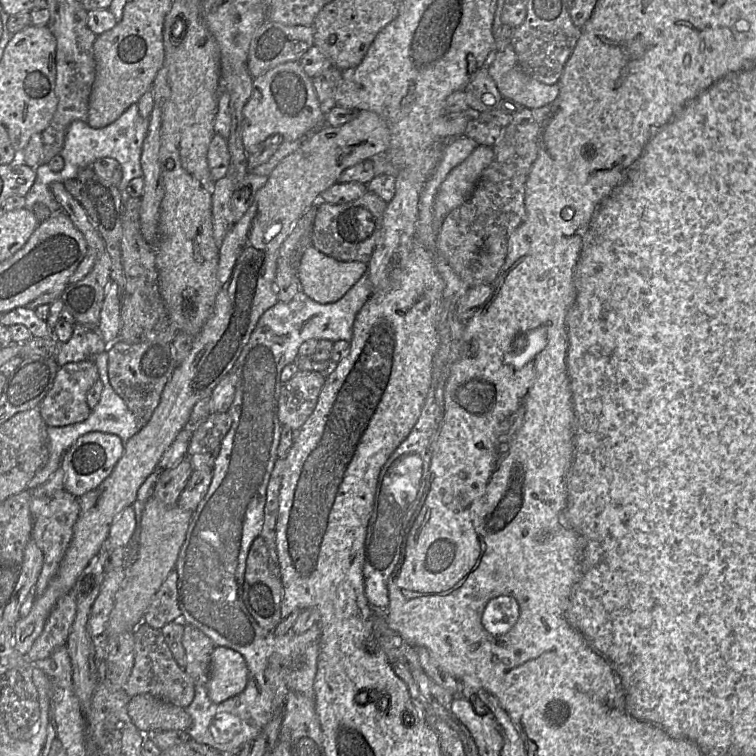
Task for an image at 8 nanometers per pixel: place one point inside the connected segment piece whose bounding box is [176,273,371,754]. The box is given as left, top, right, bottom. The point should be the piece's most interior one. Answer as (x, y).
(211, 565)

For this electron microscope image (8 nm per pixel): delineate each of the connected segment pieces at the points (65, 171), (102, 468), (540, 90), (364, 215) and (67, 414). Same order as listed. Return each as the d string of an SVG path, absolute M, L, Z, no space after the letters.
M137 102L128 107L117 120L103 128L90 127L87 122L80 120L73 121L67 129L64 146L60 152L64 159L64 168L60 171L53 171L43 163L35 167L36 180L25 195L26 208L31 209L36 204L44 204L52 213L62 211L50 189L51 184L76 179L81 169L91 167L97 159L104 157L113 158L120 164L122 178L118 187L123 192L130 180L142 176L140 159L148 127L149 119L139 114Z
M91 432L77 439L61 461L65 474L65 489L76 498L95 490L113 472L124 453L124 442L117 435Z
M511 44L502 51L494 52L487 69L503 99L512 99L525 108L537 109L550 105L559 95L557 83L544 84L521 69Z
M367 190L360 198L345 204L318 203L312 228L312 245L339 261L368 263L374 250L387 203Z
M93 358L59 366L52 388L40 403L45 424L49 427L64 427L88 419L92 410L87 404L87 393L98 379L98 369Z

